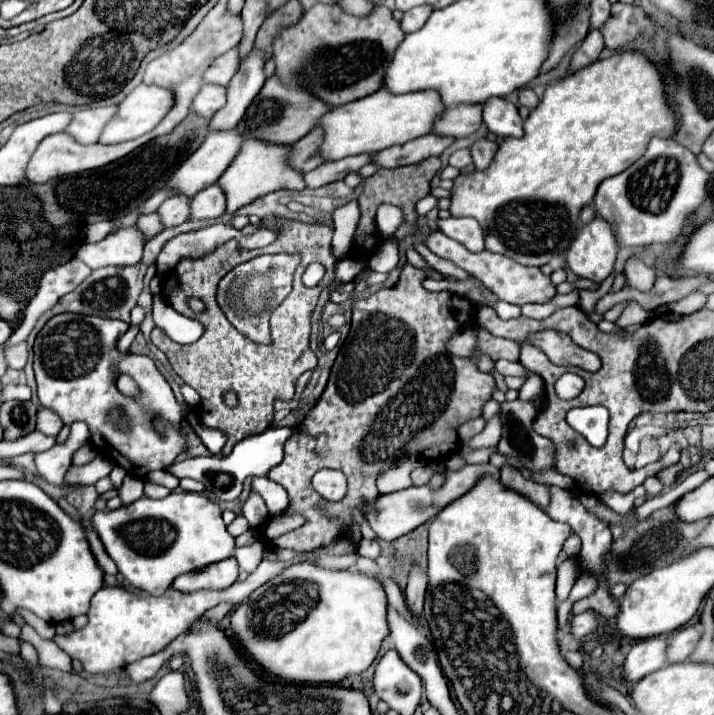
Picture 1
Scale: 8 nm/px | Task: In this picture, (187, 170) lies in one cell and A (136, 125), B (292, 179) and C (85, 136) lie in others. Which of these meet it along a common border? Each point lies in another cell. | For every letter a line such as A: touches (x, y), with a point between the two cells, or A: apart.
A: apart
B: touches (232, 161)
C: apart

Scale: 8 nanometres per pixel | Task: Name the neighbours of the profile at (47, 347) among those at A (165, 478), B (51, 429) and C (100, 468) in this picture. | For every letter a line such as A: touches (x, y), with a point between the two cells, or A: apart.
A: touches (152, 471)
B: touches (54, 413)
C: touches (107, 456)

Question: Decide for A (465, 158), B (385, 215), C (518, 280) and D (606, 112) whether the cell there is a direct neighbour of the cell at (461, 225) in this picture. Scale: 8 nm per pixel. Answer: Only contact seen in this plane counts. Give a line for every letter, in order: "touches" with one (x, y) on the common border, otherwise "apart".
A: apart
B: apart
C: touches (460, 243)
D: touches (478, 223)

